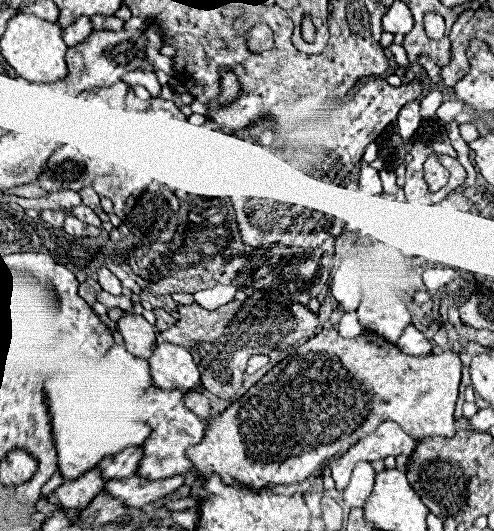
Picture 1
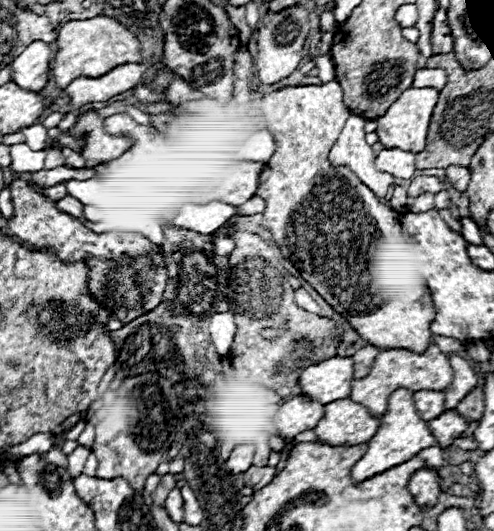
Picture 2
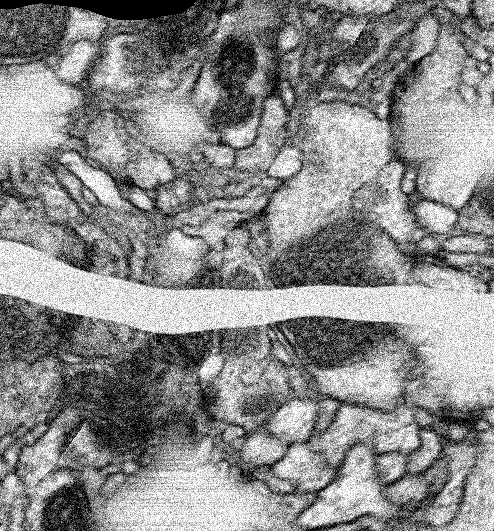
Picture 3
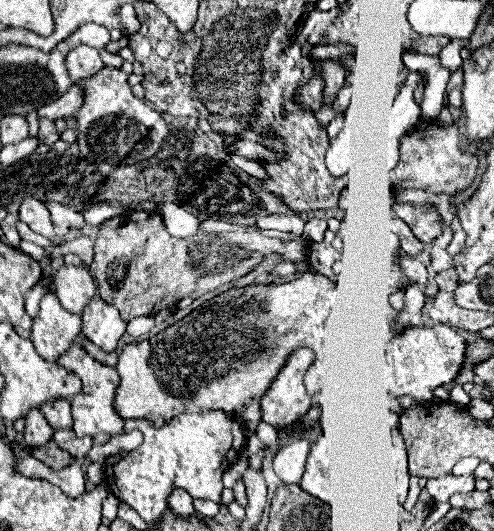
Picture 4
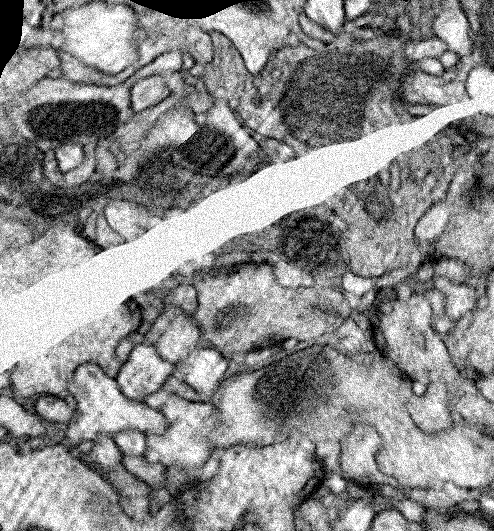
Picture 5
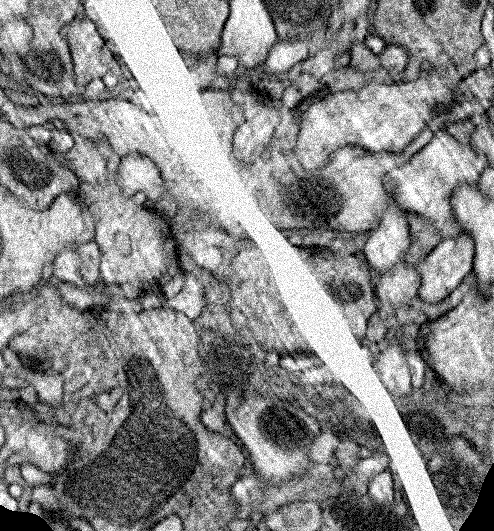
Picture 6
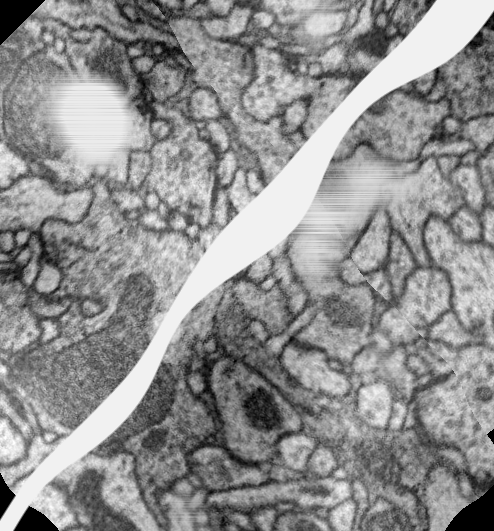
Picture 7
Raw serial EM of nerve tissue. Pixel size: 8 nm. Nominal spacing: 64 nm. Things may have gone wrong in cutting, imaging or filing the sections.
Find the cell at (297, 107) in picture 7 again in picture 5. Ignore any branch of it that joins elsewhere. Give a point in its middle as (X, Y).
(329, 454)

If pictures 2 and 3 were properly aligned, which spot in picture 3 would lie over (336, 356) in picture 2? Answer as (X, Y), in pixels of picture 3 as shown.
(299, 402)

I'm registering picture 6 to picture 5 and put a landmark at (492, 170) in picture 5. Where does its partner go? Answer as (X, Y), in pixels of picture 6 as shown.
(15, 371)

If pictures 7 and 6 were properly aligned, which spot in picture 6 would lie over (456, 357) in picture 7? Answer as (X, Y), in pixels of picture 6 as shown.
(479, 315)

